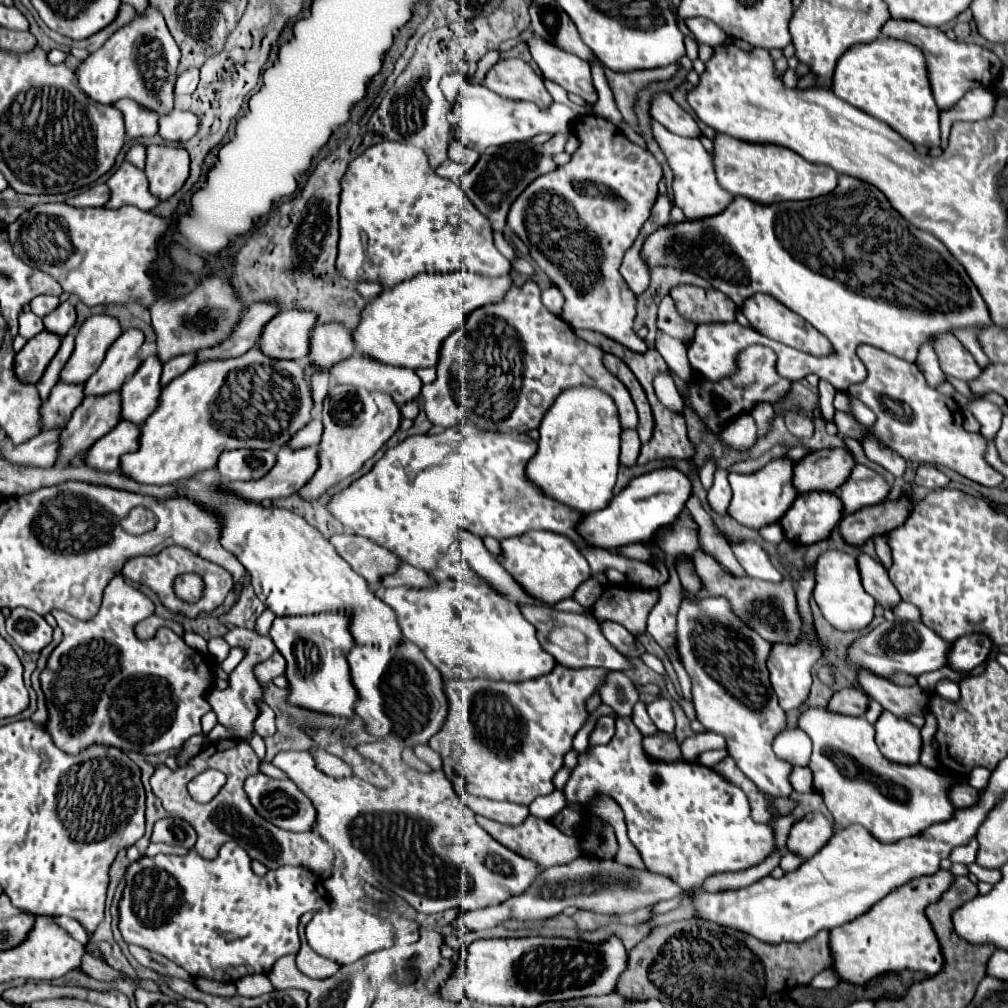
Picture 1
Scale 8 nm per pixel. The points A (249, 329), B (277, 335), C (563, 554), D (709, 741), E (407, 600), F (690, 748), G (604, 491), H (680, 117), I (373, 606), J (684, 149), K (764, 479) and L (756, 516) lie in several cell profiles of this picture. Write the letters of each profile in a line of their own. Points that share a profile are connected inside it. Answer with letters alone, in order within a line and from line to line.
A
B
C
D F
E
G
H
I
J
K L

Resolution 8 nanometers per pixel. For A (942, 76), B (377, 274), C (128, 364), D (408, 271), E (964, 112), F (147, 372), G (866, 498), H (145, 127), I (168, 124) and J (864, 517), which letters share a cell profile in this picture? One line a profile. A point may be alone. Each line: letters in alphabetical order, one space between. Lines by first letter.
A
B D
C
E
F
G
H
I
J

